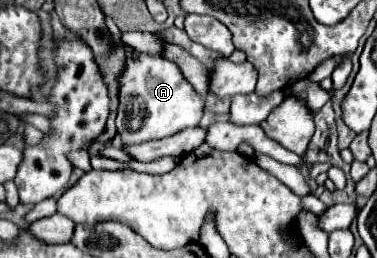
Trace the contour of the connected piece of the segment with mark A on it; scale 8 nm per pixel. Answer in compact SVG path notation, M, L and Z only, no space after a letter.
M138 54L136 60L126 60L128 68L120 78L120 106L116 116L116 128L124 146L150 142L172 136L184 128L198 126L202 118L204 98L184 78L180 68L162 58Z

